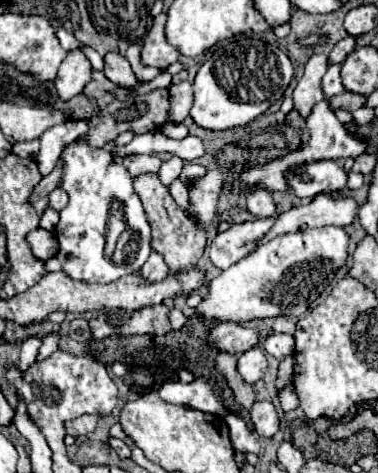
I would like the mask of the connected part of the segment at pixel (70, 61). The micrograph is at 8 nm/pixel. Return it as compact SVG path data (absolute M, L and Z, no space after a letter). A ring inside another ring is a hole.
M81 50L69 52L55 78L55 88L59 98L71 100L73 96L83 92L89 80L91 80L91 64L85 58L85 54Z

